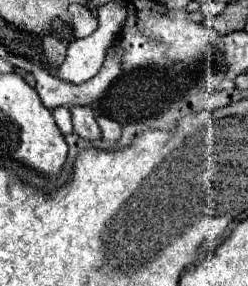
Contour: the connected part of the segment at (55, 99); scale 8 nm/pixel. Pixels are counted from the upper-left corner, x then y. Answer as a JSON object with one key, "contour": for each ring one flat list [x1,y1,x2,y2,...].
{"contour":[[114,39,107,49,101,71,93,79,80,85,59,81,57,77,49,75,43,67,25,63,25,69,29,73,33,73,33,77,37,81,35,91,39,93,43,105,47,109,55,109,59,105,86,106,89,105,89,101,95,101,97,97,101,97,101,93,105,93,105,89,109,89,111,81,121,73,121,57,117,55,115,41]]}

